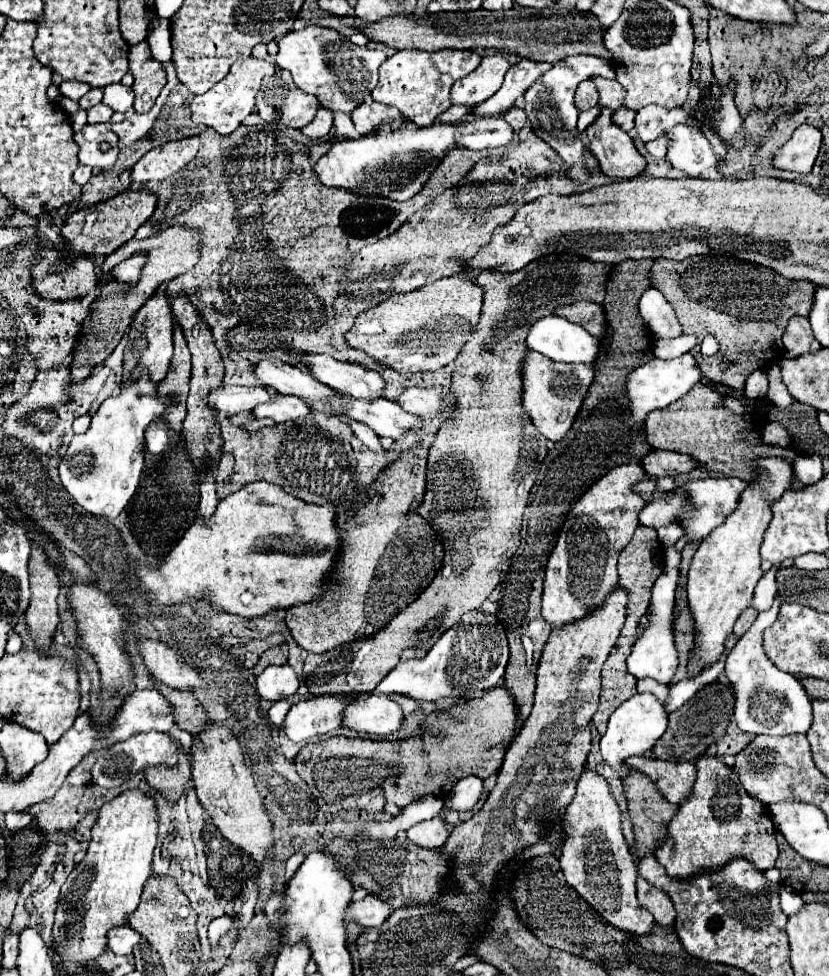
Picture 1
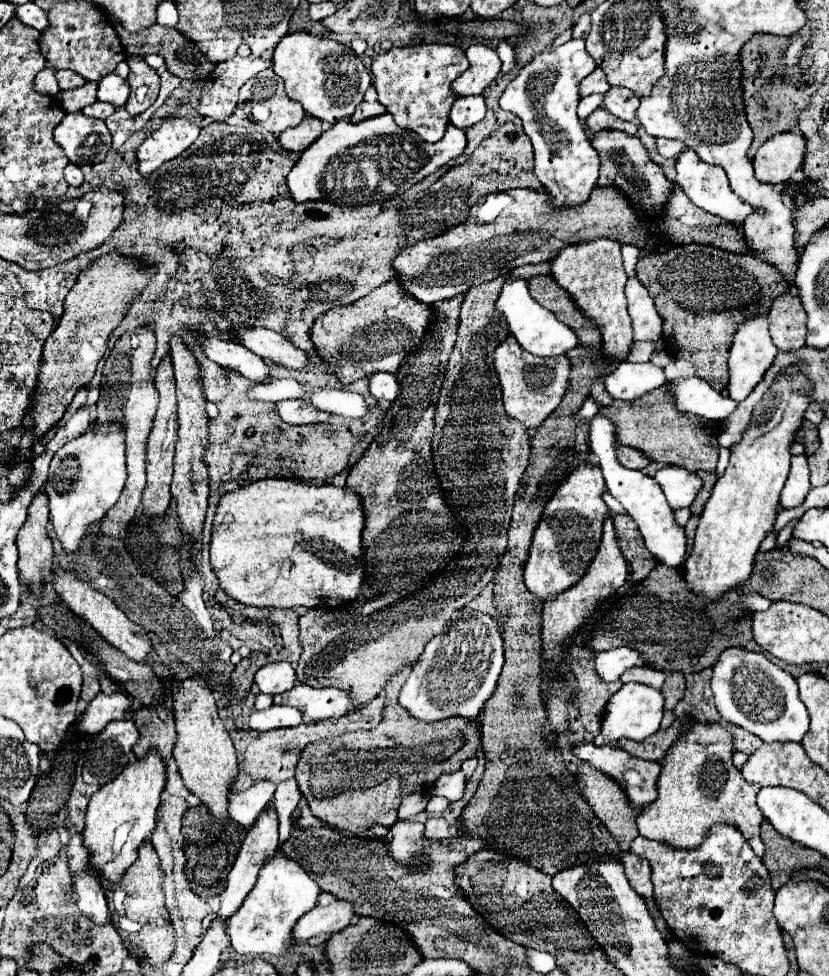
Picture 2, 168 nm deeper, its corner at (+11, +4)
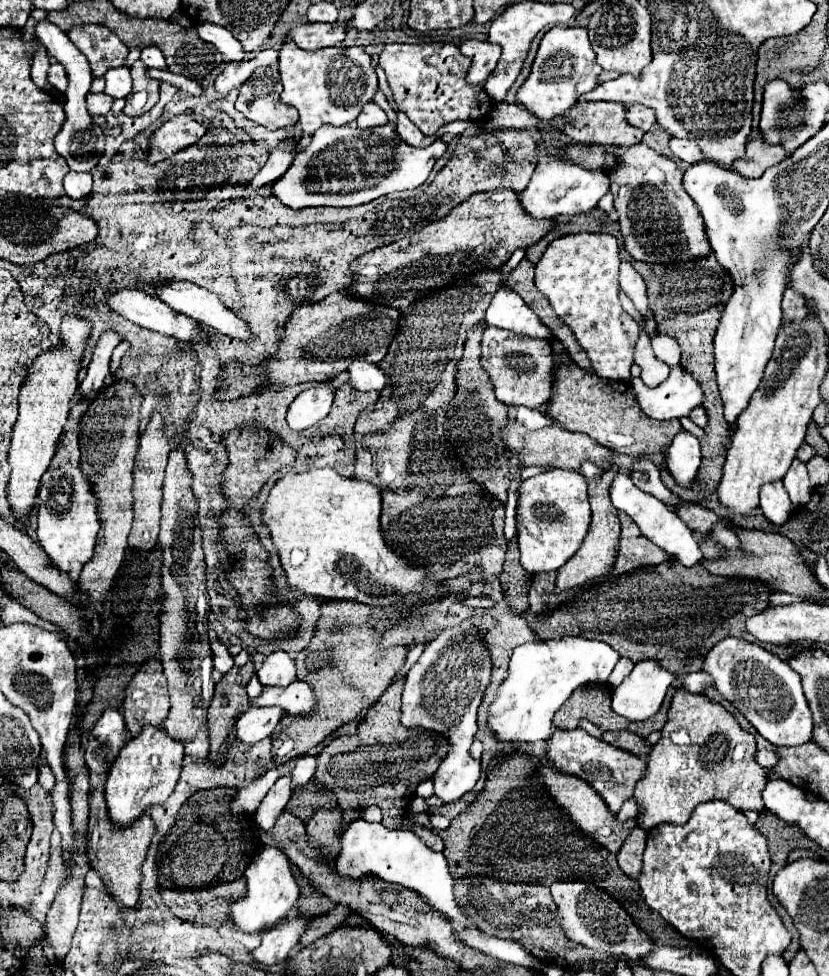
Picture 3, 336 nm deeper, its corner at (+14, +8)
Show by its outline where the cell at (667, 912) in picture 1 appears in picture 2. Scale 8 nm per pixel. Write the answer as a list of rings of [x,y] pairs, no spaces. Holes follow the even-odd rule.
[[[630,851],[622,855],[622,865],[624,865],[624,873],[632,885],[632,889],[640,895],[650,899],[652,897],[652,881],[650,881],[650,865],[644,857],[632,855]]]

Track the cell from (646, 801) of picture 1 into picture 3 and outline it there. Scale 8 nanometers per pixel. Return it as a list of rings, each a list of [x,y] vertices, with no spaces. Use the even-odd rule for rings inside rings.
[[[545,765],[541,769],[541,775],[545,777],[545,785],[549,787],[549,793],[553,795],[553,799],[557,799],[557,803],[561,803],[563,811],[567,811],[567,815],[575,821],[575,825],[585,831],[589,837],[597,839],[603,847],[607,847],[611,853],[617,853],[623,845],[623,841],[627,839],[627,835],[633,831],[633,827],[637,827],[635,819],[629,819],[625,823],[621,823],[607,807],[607,803],[603,801],[603,797],[583,779],[577,779],[577,775],[571,773],[561,773],[551,765]]]

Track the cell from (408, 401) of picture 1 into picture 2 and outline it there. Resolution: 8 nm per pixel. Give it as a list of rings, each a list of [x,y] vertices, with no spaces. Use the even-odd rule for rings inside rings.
[[[374,373],[370,375],[370,395],[386,403],[394,401],[398,395],[398,381],[392,373]]]

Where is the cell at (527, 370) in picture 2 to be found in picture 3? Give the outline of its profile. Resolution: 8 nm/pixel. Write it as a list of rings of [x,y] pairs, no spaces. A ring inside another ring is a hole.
[[[487,327],[483,333],[481,341],[481,365],[489,373],[493,381],[495,395],[501,403],[511,405],[511,407],[531,407],[531,409],[541,409],[549,399],[551,399],[551,385],[553,385],[553,353],[551,353],[551,343],[549,341],[539,341],[539,339],[523,339],[519,335],[513,335],[511,331],[497,329],[497,327]]]

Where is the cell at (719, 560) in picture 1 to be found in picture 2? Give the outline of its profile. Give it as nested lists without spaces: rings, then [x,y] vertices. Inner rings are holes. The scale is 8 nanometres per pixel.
[[[800,363],[780,371],[766,395],[752,409],[750,425],[742,439],[730,447],[730,463],[724,475],[716,481],[702,511],[694,549],[684,565],[686,585],[696,595],[716,601],[750,577],[754,555],[778,515],[780,491],[790,471],[790,445],[794,443],[796,431],[802,427],[808,405],[812,403],[810,393],[812,383],[802,375]]]

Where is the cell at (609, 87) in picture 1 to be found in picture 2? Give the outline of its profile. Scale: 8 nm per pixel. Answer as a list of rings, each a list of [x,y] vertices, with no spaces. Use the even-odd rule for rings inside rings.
[[[612,87],[604,99],[604,109],[608,109],[614,117],[622,121],[634,121],[638,105],[640,105],[640,99],[624,87]]]

